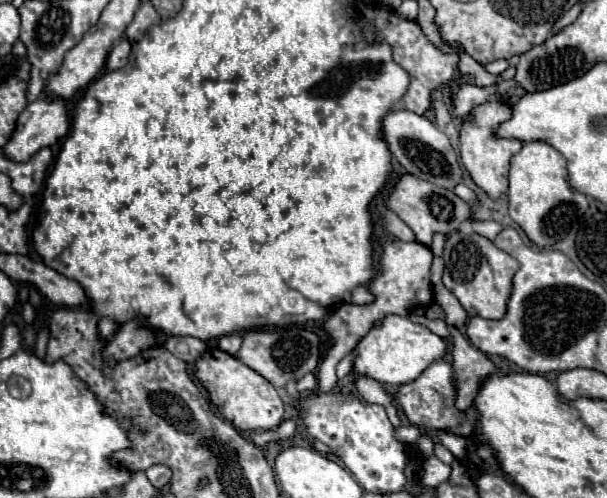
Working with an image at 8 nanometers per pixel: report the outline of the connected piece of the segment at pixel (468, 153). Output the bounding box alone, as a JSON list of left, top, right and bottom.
[460,99,522,199]

